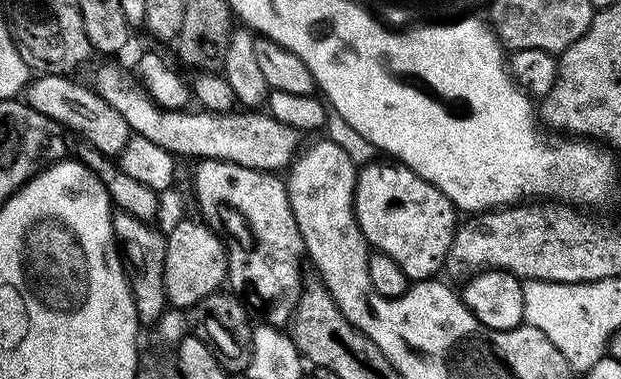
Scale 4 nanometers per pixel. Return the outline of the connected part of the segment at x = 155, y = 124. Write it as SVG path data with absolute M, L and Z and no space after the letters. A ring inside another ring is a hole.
M109 69L95 84L100 93L123 119L127 119L130 130L138 137L151 139L159 147L181 157L197 157L196 159L212 159L230 161L239 167L260 169L262 171L288 170L298 156L297 144L303 141L302 134L287 127L287 123L279 123L279 119L269 116L265 111L234 111L231 113L215 113L208 111L178 111L165 109L155 102L147 92L136 85L125 85L121 73L117 69Z

